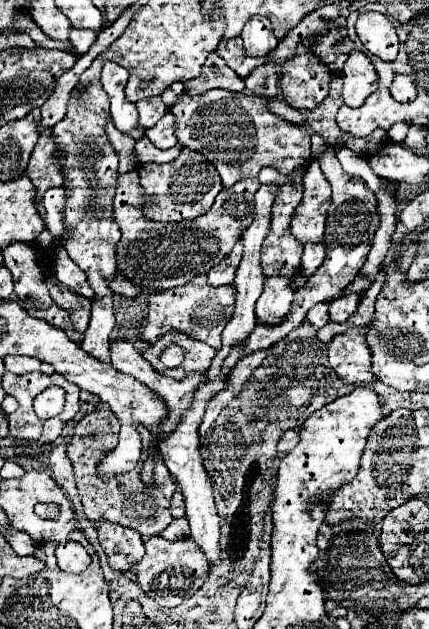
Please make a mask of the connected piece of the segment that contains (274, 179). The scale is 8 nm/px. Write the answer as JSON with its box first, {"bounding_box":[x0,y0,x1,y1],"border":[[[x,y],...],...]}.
{"bounding_box":[258,167,292,187],"border":[[[264,167],[264,169],[260,171],[258,179],[260,179],[260,183],[266,183],[266,185],[274,183],[274,185],[278,185],[278,187],[280,187],[280,185],[286,185],[286,183],[292,181],[290,175],[280,175],[276,169],[270,169],[270,167]]]}

